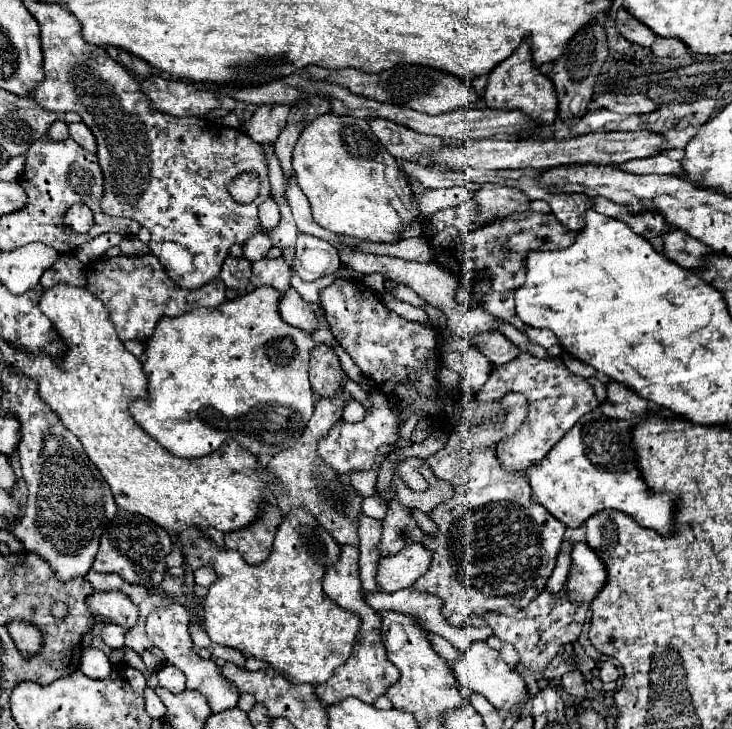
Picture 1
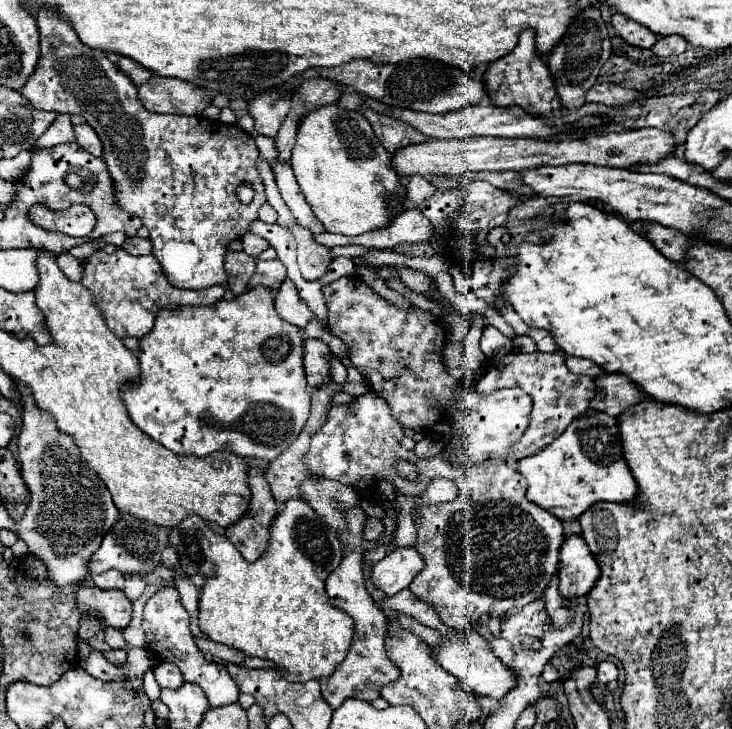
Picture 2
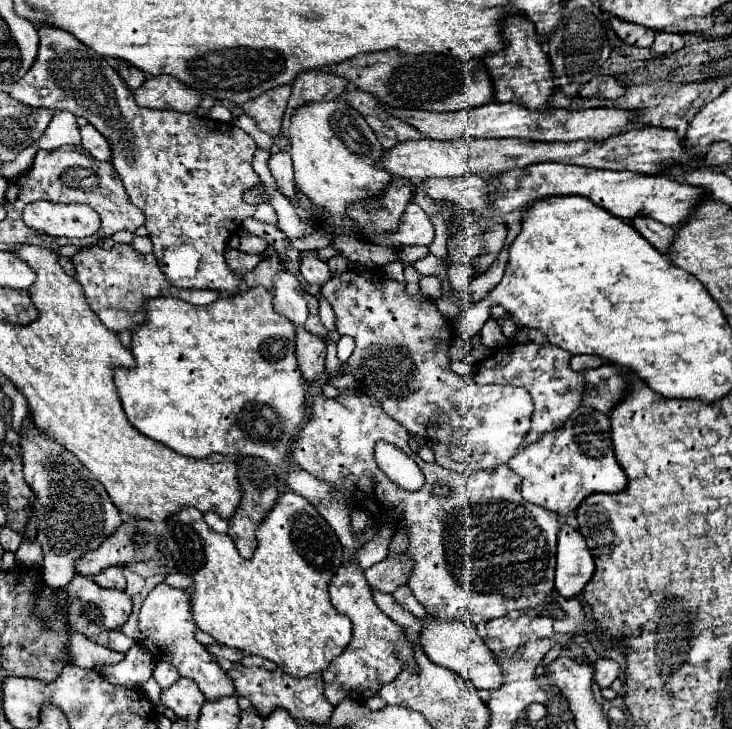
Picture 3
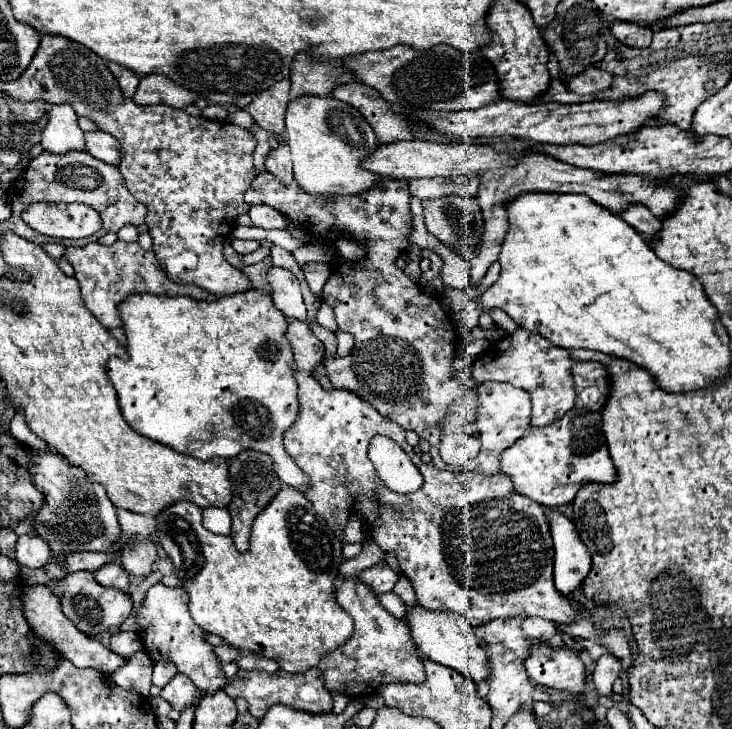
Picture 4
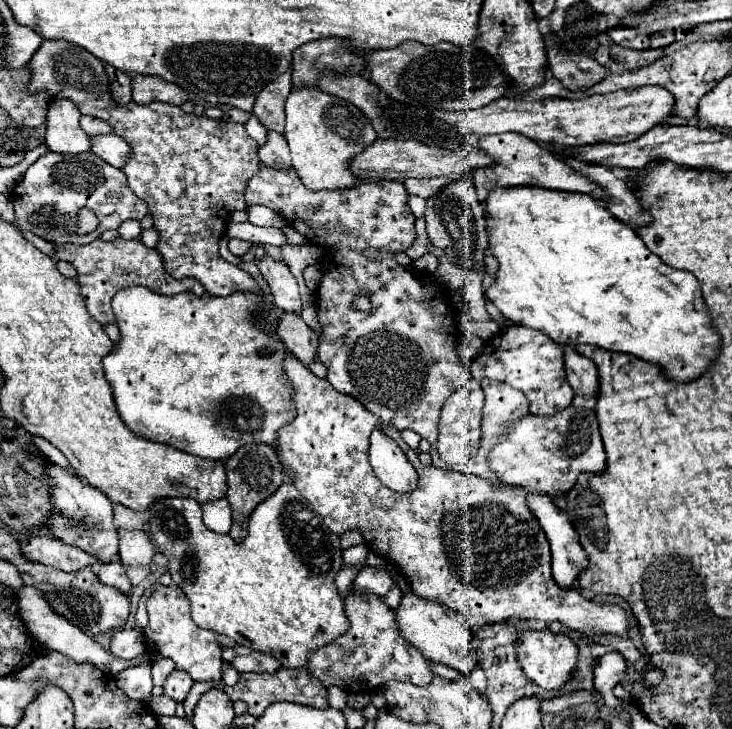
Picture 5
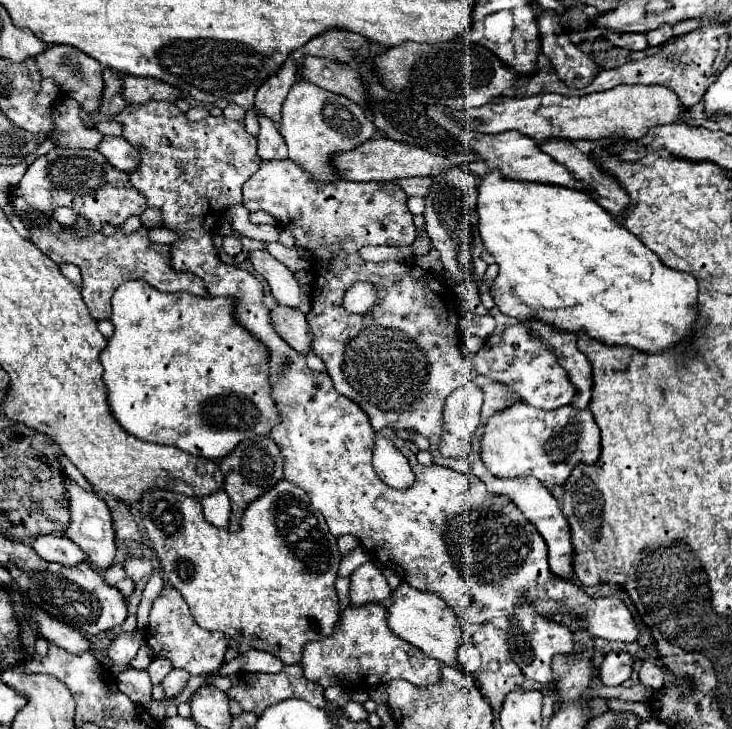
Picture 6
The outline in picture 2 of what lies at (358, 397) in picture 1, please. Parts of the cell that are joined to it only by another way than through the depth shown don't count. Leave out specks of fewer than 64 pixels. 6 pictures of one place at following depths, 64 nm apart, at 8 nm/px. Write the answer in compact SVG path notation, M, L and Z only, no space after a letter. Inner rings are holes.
M333 354L330 360L330 366L330 374L332 376L332 381L337 384L344 383L347 380L347 369Z

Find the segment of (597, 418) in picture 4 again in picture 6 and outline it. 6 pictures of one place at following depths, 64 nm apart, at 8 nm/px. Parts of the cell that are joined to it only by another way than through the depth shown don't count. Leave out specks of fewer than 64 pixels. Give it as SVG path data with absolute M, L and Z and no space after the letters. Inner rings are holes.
M516 402L490 418L482 438L482 460L494 476L534 476L550 492L554 486L566 484L574 466L596 464L600 450L600 428L594 422L592 412L588 408L578 410L570 404L554 412L542 412L524 402Z

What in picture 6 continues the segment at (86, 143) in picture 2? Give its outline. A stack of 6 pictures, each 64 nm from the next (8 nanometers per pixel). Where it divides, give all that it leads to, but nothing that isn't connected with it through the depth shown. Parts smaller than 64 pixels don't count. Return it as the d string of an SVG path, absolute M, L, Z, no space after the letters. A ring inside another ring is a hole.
M104 136L96 150L118 170L132 172L132 168L138 166L136 148L130 146L122 136Z

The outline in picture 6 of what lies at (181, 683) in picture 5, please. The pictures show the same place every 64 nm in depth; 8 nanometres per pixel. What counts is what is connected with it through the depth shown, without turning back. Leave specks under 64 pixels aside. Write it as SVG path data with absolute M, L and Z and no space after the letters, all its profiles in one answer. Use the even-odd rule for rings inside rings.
M174 668L174 670L164 678L164 682L162 682L166 696L168 696L168 698L178 696L178 694L184 690L188 678L190 678L190 674L188 674L186 670L178 670L178 668Z

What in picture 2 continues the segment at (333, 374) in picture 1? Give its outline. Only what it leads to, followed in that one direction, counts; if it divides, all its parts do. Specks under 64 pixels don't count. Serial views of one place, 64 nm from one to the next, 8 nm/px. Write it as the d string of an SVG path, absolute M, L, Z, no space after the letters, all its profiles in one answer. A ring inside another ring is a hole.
M310 338L306 340L306 352L304 352L304 368L306 368L306 378L312 388L326 386L332 376L330 376L330 358L332 352L326 346L326 342Z

